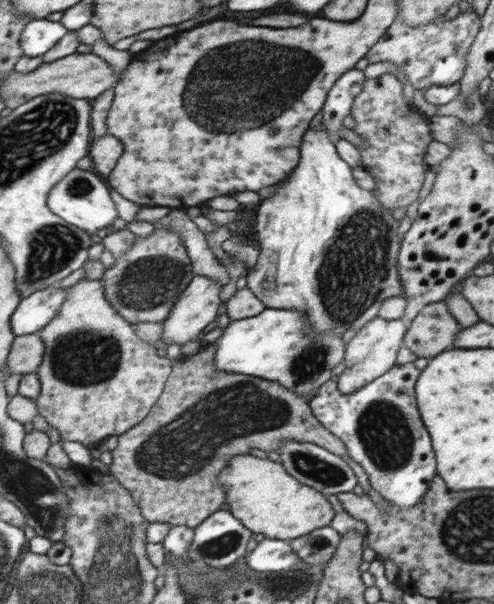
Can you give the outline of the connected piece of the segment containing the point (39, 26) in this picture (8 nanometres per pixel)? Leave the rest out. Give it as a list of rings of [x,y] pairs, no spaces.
[[[35,19],[22,31],[20,47],[24,55],[38,57],[48,53],[58,44],[69,30],[61,23],[48,19]]]

